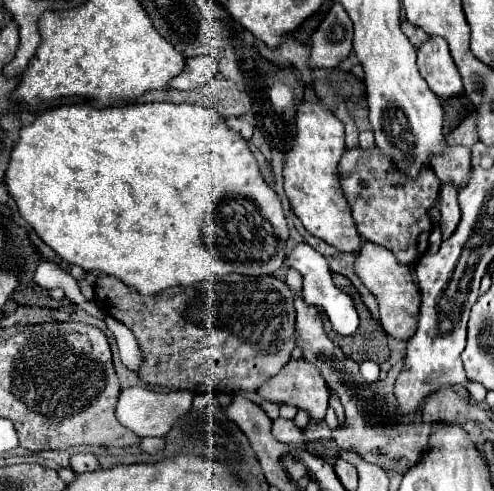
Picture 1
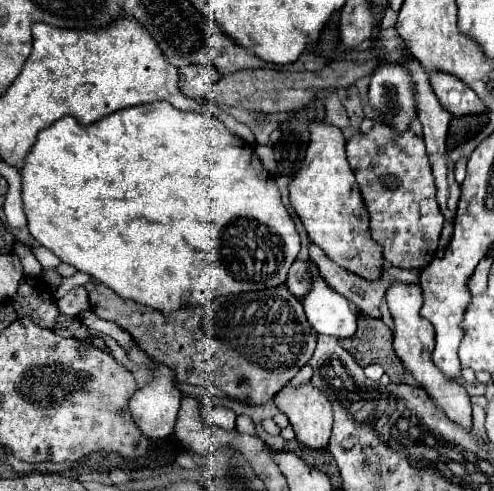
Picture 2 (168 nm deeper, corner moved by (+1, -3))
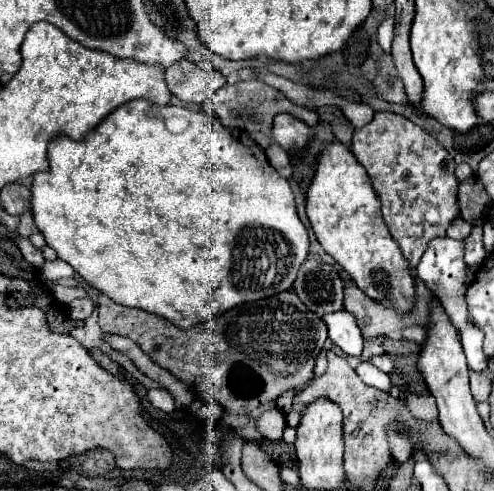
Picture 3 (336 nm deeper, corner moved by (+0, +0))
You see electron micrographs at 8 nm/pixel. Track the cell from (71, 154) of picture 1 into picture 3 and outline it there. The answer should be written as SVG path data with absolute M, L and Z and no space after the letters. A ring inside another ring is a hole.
M134 99L134 101L128 101L124 105L120 105L116 111L112 111L102 123L98 123L84 139L70 139L68 135L58 135L54 137L50 143L48 143L48 163L50 167L46 171L38 171L36 175L32 175L32 215L34 215L34 225L38 227L38 231L44 235L46 243L58 253L60 259L64 259L66 263L70 263L86 283L90 283L92 287L96 287L98 291L106 293L114 303L122 303L122 305L130 305L130 307L138 307L138 309L144 309L144 311L150 311L150 313L156 313L158 317L164 317L168 319L170 323L174 323L176 327L192 327L194 323L200 323L204 321L206 317L210 315L218 315L222 311L228 311L230 307L236 307L236 305L242 305L242 303L250 303L250 301L258 301L258 299L264 299L268 295L276 295L280 291L286 291L292 287L294 279L296 279L296 273L298 273L298 267L302 265L302 261L306 259L308 255L308 247L310 247L310 241L308 241L308 231L306 227L302 225L302 221L298 219L298 213L296 213L296 203L294 203L294 195L290 191L290 185L288 181L268 163L262 147L250 139L250 135L246 135L246 131L238 131L236 127L224 127L216 117L208 115L206 111L192 111L192 109L186 109L186 107L174 107L174 105L156 105L156 103L148 103L148 99Z

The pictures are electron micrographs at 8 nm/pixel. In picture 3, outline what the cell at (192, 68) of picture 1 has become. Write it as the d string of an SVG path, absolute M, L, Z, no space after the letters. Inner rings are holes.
M180 61L166 69L166 83L178 99L204 105L220 87L224 87L226 79L220 71L204 71L190 61Z

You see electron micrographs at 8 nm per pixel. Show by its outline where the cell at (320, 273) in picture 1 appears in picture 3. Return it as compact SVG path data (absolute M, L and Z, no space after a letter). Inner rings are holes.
M334 311L322 317L322 321L328 327L328 337L334 345L338 345L346 355L360 355L362 353L362 335L360 335L360 327L356 323L356 317L346 311Z

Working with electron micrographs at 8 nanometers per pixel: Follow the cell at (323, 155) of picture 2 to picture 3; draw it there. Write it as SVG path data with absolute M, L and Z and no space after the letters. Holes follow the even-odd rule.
M332 141L316 161L314 177L306 191L306 215L322 249L334 257L366 295L372 299L390 299L390 305L400 311L410 309L414 281L408 263L402 259L402 253L382 219L380 203L366 169L340 141Z

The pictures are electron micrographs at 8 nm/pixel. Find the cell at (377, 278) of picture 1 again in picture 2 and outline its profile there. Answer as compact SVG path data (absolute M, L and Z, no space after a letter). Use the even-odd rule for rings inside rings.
M393 284L387 292L387 304L389 304L389 310L395 320L393 348L395 348L397 356L407 366L407 370L413 374L417 384L421 384L421 388L425 388L429 392L429 396L435 400L435 406L443 414L447 414L447 418L451 422L455 422L457 426L461 426L463 430L471 430L471 426L473 426L471 424L471 398L469 398L465 386L459 384L459 380L453 382L453 378L445 378L445 374L441 374L441 370L437 370L437 366L433 366L433 360L429 358L429 354L433 354L435 330L433 330L433 324L429 320L421 318L421 314L419 314L419 310L423 306L423 290L413 284Z

